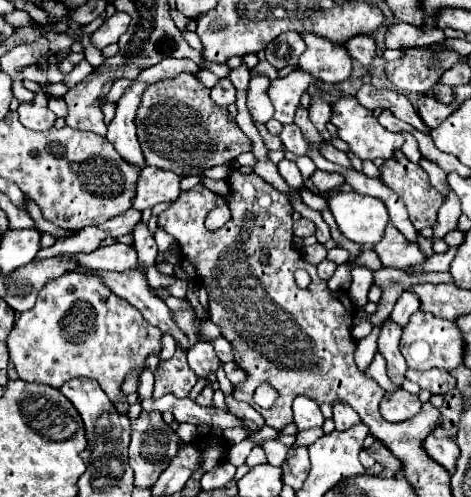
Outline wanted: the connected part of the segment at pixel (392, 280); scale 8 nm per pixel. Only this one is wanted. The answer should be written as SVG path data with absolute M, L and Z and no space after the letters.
M381 268L373 274L373 284L377 284L383 290L381 302L377 304L377 312L368 314L364 311L357 311L355 317L367 318L373 326L378 325L389 318L397 298L401 296L401 290L409 284L417 282L451 282L449 272L433 272L433 274L421 274L421 276L409 276L403 270L393 270L393 268Z

